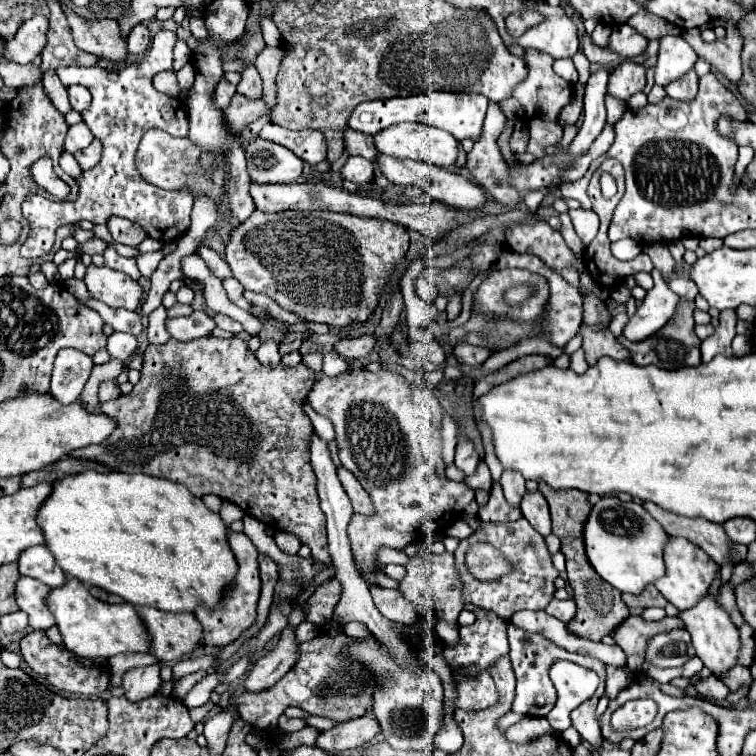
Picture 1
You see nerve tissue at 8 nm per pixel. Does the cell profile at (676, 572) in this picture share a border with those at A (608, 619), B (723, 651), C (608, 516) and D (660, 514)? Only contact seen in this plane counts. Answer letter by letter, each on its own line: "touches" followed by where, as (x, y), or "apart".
A: apart
B: touches (696, 603)
C: touches (664, 560)
D: touches (697, 546)

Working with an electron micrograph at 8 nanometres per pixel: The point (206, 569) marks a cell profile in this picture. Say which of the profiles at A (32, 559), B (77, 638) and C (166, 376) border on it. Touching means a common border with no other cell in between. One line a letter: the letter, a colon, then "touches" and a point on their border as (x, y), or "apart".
A: touches (56, 561)
B: touches (79, 580)
C: touches (157, 477)

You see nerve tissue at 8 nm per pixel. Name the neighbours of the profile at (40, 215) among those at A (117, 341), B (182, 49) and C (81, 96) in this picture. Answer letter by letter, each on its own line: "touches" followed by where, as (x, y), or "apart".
A: apart
B: touches (173, 56)
C: touches (88, 90)

